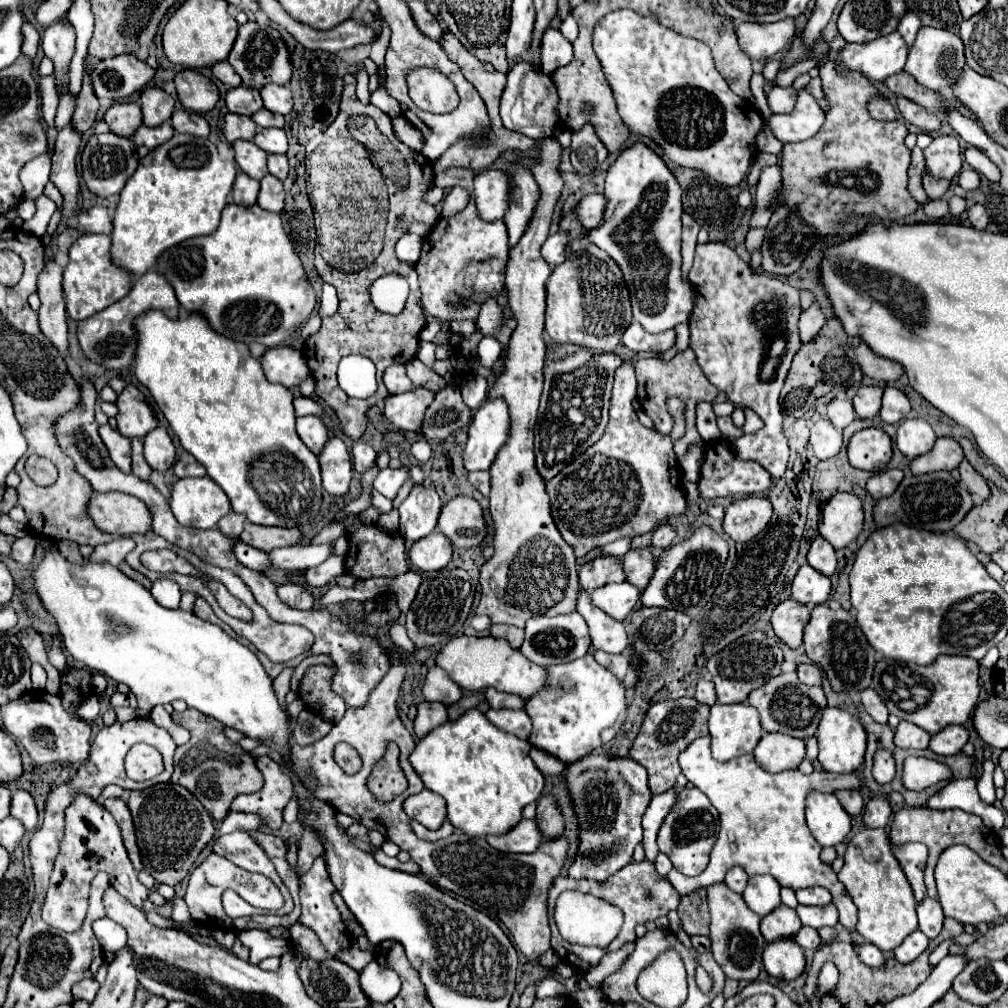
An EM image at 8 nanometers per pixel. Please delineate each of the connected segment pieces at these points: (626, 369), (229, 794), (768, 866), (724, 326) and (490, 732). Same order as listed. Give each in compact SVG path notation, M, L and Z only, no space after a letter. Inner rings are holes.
M621 366L615 374L609 422L601 440L595 442L585 454L573 460L565 470L561 470L555 478L547 480L547 492L551 496L551 514L561 532L561 536L573 546L577 558L585 558L595 548L615 542L619 538L635 538L647 534L657 528L657 522L671 522L685 512L685 494L679 494L679 472L677 472L677 456L673 452L673 443L685 433L685 420L679 414L673 414L672 432L663 436L647 426L643 426L633 410L633 400L637 396L637 378L633 366Z
M187 708L185 712L173 712L171 716L177 724L185 726L191 732L191 740L175 750L175 772L171 782L185 786L209 810L213 820L221 822L237 796L261 790L263 776L257 770L255 760L249 756L249 752L225 738L221 722L193 708Z
M703 736L687 746L685 752L679 754L679 766L683 776L699 788L711 804L719 810L721 830L719 838L711 850L709 866L695 877L687 877L678 870L671 870L667 880L679 894L689 894L701 886L721 884L725 872L733 866L741 866L747 874L771 874L777 878L781 886L787 888L809 888L809 886L823 886L833 894L833 902L839 910L841 926L853 936L857 924L857 906L853 900L843 896L843 884L839 882L837 874L833 872L831 864L821 862L821 844L813 840L807 822L805 822L805 796L807 790L829 790L837 792L841 788L861 790L863 780L857 772L851 774L831 774L819 772L805 776L799 770L785 770L781 774L769 774L761 766L757 766L753 754L739 756L737 760L717 762L711 754L709 736Z
M725 242L697 244L693 266L688 277L696 293L694 310L689 320L689 346L696 354L697 364L701 366L707 380L715 384L717 390L725 392L725 396L735 406L751 408L765 424L761 430L753 434L745 434L737 442L733 442L733 450L739 458L755 460L767 472L771 472L773 478L779 478L781 474L785 474L787 460L789 460L789 444L783 434L783 414L779 406L779 392L783 388L791 360L799 350L799 334L797 334L797 320L801 312L799 292L777 278L769 278L765 274L753 274L749 264L745 264L739 258L739 254ZM779 338L785 340L785 352L781 356L769 356L773 342Z
M469 710L457 720L447 720L437 726L425 738L421 738L415 750L409 754L409 762L417 776L423 780L425 788L443 796L447 802L447 818L455 828L461 828L471 836L503 834L521 820L521 808L535 802L543 790L543 774L529 758L531 744L513 734L497 730L483 712Z

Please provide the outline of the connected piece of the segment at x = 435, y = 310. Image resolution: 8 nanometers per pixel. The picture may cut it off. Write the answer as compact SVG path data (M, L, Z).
M469 200L467 208L457 214L441 218L423 238L421 256L415 264L423 310L443 324L449 324L451 320L475 322L481 306L503 292L507 252L509 242L503 220L495 220L491 224L483 222L477 216L473 200Z

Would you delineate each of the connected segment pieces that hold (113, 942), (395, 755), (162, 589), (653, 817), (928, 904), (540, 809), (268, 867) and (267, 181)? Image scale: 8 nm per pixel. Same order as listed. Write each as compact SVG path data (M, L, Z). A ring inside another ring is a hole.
M99 918L93 922L93 932L99 940L99 944L103 946L103 950L111 950L117 952L119 948L123 948L127 944L127 932L113 920L109 918Z
M389 744L385 756L379 760L381 768L373 768L369 776L369 790L377 800L389 802L393 796L399 796L407 788L407 780L399 768L399 748L397 744ZM381 772L381 776L377 776Z
M165 578L165 580L153 582L151 594L153 594L153 598L155 598L163 608L169 608L169 610L179 608L181 592L179 592L179 586L177 586L173 580L167 580L167 578Z
M677 788L655 794L645 816L643 816L643 848L645 848L645 858L655 862L657 858L657 832L665 816L669 814L669 808L673 808L673 800L677 800Z
M925 896L925 900L921 900L917 906L917 916L919 916L919 930L927 938L935 938L941 932L945 916L943 916L939 900Z
M541 796L537 800L535 820L537 820L537 826L541 828L543 840L555 840L557 836L563 834L563 816L555 806L553 796Z
M231 832L227 838L219 838L213 846L215 854L223 854L227 860L237 864L239 868L250 872L259 872L267 876L284 897L284 905L276 911L278 915L285 915L294 909L294 902L286 886L283 886L281 878L277 876L271 860L265 856L265 852L257 846L257 842L247 832Z
M271 174L263 176L257 204L263 210L269 210L269 212L281 212L283 210L283 200L285 200L283 184L275 176L271 176Z

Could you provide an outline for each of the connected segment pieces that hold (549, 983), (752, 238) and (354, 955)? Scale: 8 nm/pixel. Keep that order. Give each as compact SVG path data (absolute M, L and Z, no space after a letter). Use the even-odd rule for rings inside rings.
M546 976L539 981L536 988L536 998L543 999L550 996L564 996L568 994L565 986L561 982Z
M749 230L747 232L747 240L745 240L745 246L747 246L747 252L753 254L761 248L761 242L763 242L763 230Z
M353 946L347 952L339 952L337 958L341 958L345 964L349 964L351 968L355 968L359 972L359 970L363 970L373 960L373 952L371 950L361 950L361 948Z

